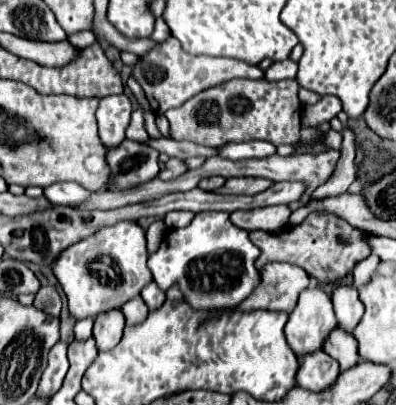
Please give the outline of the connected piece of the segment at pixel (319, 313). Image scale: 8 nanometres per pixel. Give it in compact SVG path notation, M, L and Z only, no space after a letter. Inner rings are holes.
M304 289L286 323L286 339L296 357L324 347L324 337L338 327L332 299L320 289Z

